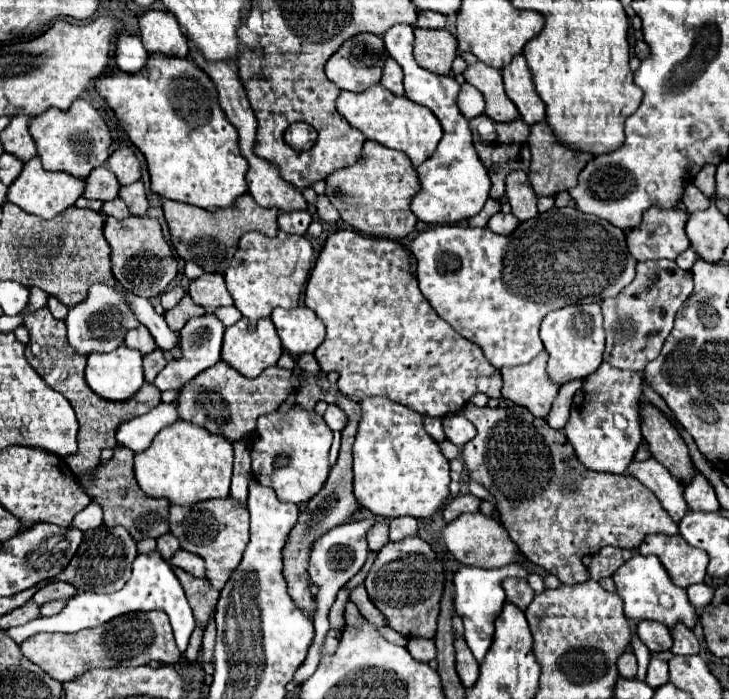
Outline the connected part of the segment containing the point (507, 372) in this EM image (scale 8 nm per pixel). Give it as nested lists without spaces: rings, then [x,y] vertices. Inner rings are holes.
[[[541,352],[527,364],[501,368],[503,398],[511,400],[513,404],[525,406],[537,418],[545,418],[549,414],[553,398],[559,392],[559,388],[547,380],[547,358],[549,356]]]

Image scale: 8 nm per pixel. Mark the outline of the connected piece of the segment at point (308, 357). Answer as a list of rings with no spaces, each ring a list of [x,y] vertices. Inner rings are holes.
[[[301,354],[297,358],[297,366],[303,370],[303,372],[309,372],[309,374],[317,374],[319,372],[319,364],[315,360],[313,354]]]

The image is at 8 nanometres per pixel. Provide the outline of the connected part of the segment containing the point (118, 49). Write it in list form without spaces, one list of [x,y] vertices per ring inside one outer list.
[[[121,32],[117,36],[117,42],[115,42],[115,64],[123,72],[129,72],[129,74],[139,72],[145,66],[147,58],[149,58],[149,52],[141,44],[139,36],[133,36],[133,34],[127,34],[127,32]]]

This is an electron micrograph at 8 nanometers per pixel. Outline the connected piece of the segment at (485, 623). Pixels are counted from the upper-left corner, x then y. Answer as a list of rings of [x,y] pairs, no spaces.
[[[519,562],[503,566],[499,570],[461,566],[455,572],[455,612],[461,618],[453,612],[453,634],[463,636],[463,626],[465,626],[465,640],[467,640],[469,648],[473,650],[473,656],[477,658],[477,662],[483,662],[485,652],[489,650],[491,640],[493,640],[493,624],[495,624],[497,616],[501,614],[501,610],[503,610],[503,606],[507,602],[505,592],[501,588],[501,580],[507,578],[507,576],[521,576],[521,578],[525,578],[525,574],[527,574],[527,570]]]

